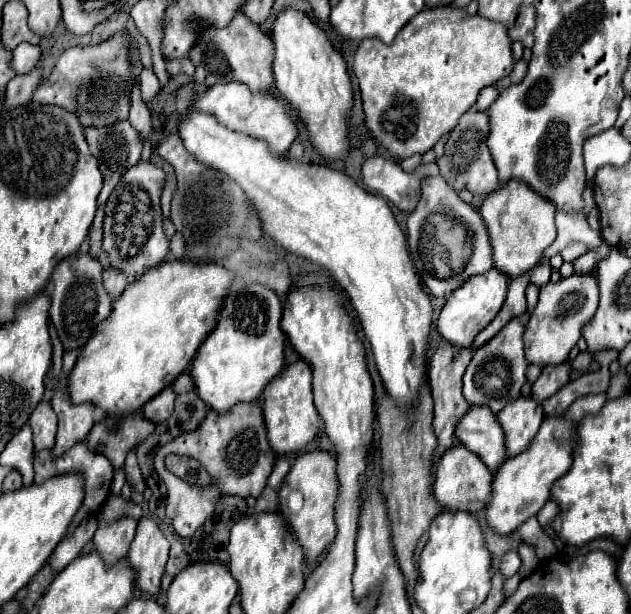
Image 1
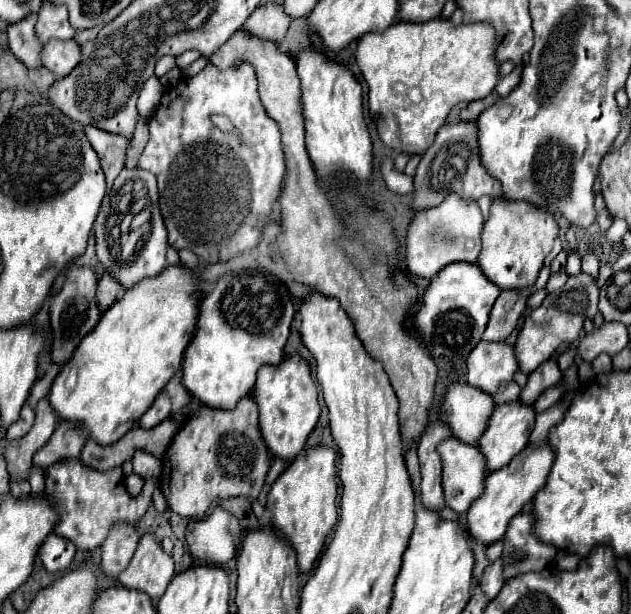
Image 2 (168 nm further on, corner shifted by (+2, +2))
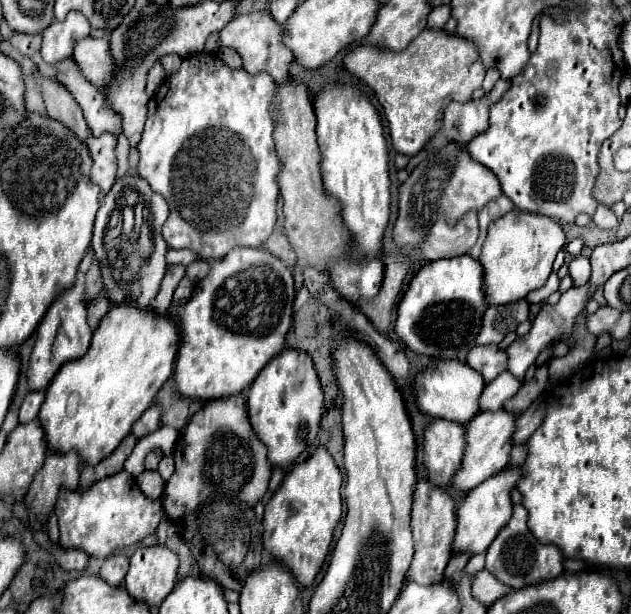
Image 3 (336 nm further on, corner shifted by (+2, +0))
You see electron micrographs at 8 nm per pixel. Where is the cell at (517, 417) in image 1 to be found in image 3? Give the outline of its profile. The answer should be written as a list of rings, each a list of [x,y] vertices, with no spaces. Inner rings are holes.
[[[496,410],[496,412],[480,412],[468,426],[466,426],[466,452],[462,460],[460,472],[454,476],[454,488],[462,492],[470,492],[496,472],[504,470],[510,462],[512,452],[512,434],[516,430],[516,418],[518,414],[508,410]]]

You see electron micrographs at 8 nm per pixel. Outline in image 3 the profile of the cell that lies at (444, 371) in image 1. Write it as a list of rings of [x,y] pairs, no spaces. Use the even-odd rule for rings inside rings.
[[[420,478],[414,492],[414,506],[412,506],[412,530],[416,552],[412,566],[408,570],[408,578],[416,580],[418,584],[434,584],[444,578],[444,568],[452,556],[452,540],[456,532],[456,514],[454,514],[454,500],[444,490],[436,488],[428,478]]]

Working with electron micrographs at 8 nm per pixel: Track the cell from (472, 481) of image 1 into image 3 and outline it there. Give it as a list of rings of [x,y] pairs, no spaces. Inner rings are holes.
[[[434,420],[424,430],[424,466],[436,486],[452,486],[452,478],[462,466],[464,436],[464,426],[448,420]]]

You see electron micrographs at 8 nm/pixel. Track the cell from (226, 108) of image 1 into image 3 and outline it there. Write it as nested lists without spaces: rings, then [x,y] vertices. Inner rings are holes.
[[[194,54],[190,58],[184,58],[180,70],[172,76],[166,78],[164,82],[164,90],[160,90],[148,104],[148,120],[144,126],[144,134],[142,140],[138,144],[138,174],[142,178],[148,180],[150,188],[158,194],[164,196],[164,200],[168,202],[170,214],[168,220],[164,224],[164,240],[170,248],[174,250],[182,250],[188,248],[192,252],[196,252],[200,258],[204,260],[220,260],[222,256],[226,256],[230,250],[246,246],[246,248],[262,248],[264,242],[268,240],[268,236],[272,234],[274,222],[276,222],[276,204],[278,204],[278,184],[276,184],[276,174],[280,170],[280,162],[276,158],[276,146],[274,146],[274,122],[270,116],[270,102],[274,98],[274,80],[272,76],[266,76],[264,72],[250,76],[244,70],[228,70],[216,54]]]

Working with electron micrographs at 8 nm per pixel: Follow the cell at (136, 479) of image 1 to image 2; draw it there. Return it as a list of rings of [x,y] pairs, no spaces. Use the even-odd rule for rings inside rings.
[[[138,450],[134,454],[132,462],[134,462],[134,472],[138,476],[142,476],[142,478],[148,478],[148,476],[152,476],[152,474],[156,474],[160,470],[160,462],[152,454],[148,454],[148,452],[140,452]]]

